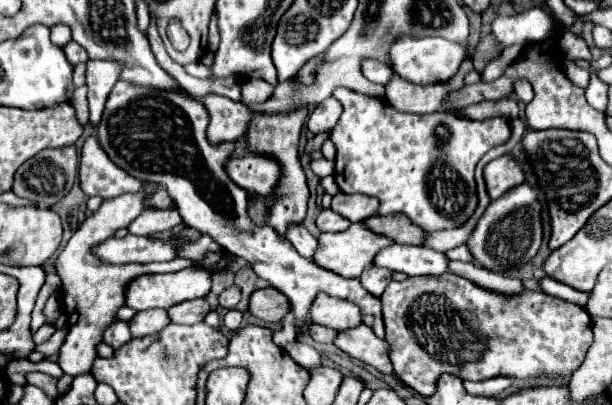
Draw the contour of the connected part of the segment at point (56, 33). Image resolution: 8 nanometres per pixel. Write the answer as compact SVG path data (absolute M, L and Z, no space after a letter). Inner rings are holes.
M53 25L51 29L51 41L59 47L67 45L71 41L71 29L67 25Z

